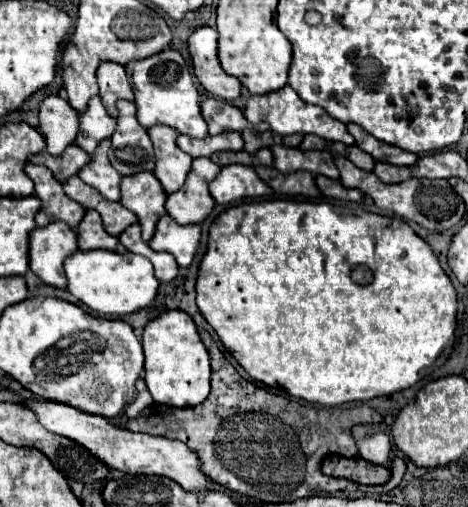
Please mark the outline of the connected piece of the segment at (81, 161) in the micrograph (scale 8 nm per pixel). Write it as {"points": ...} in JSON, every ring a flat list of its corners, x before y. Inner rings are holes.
{"points":[[70,144,60,156,52,156,48,154,46,150,38,152,38,154,32,154,28,158,28,162,34,162,34,164,44,164,52,170,54,178,58,178,58,182,66,182,70,176,78,174,78,170,90,162,90,154,84,152,82,148,78,148,76,144]]}

